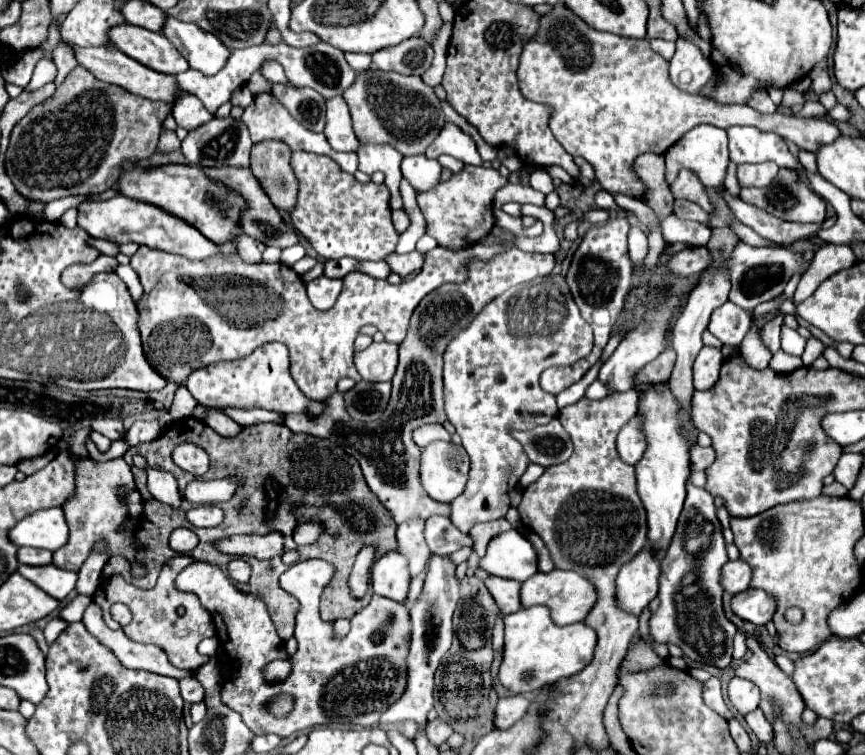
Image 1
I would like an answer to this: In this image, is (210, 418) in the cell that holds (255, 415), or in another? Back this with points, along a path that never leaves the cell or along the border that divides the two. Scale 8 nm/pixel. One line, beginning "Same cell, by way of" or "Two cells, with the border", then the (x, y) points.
Two cells, with the border (219, 409), (220, 412), (227, 414), (229, 417), (231, 417), (231, 419), (233, 419), (233, 421), (236, 421), (239, 425), (242, 426)

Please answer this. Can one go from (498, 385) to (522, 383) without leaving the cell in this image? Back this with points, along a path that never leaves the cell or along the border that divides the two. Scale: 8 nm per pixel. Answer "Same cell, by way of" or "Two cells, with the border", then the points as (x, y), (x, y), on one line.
Same cell, by way of (512, 382)

